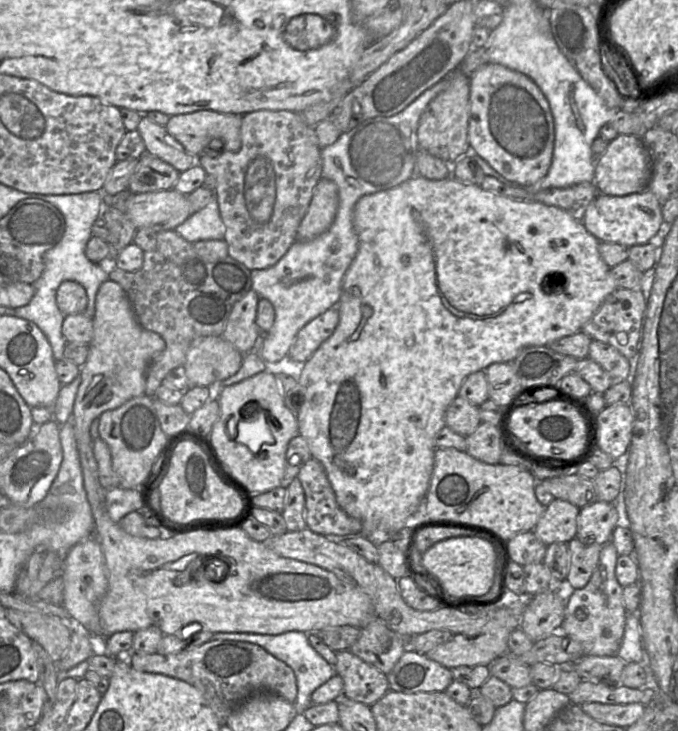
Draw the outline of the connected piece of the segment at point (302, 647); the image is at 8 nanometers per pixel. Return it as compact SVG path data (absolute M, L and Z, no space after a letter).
M286 632L280 635L253 633L214 633L213 640L233 640L254 643L286 663L292 668L297 683L297 697L293 703L297 714L303 714L311 703L313 692L335 675L334 666L330 665L309 643L308 634L304 632Z

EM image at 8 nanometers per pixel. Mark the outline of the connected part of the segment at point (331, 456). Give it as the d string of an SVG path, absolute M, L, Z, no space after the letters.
M416 174L394 188L365 195L355 205L353 222L359 248L342 282L337 305L339 322L333 334L299 367L297 377L302 404L296 418L298 434L306 440L312 459L324 467L339 507L361 522L362 535L377 543L390 540L390 535L404 527L404 522L424 500L434 468L436 435L446 426L446 411L466 377L485 371L493 363L513 362L527 347L550 347L553 342L581 331L617 286L611 268L600 256L599 240L566 210L502 196L479 185L463 183L452 174L443 180L430 180Z

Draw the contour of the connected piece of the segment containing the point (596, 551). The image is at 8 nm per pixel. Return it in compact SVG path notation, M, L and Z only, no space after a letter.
M576 537L569 541L568 545L570 549L570 570L566 579L574 589L581 589L586 586L596 569L604 545L598 543L585 544Z

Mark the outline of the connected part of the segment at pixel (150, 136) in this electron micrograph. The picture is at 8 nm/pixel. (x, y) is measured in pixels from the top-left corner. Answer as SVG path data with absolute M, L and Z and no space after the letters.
M142 115L136 130L145 144L146 154L160 158L180 173L199 165L196 157L186 152L164 126L153 122L146 115Z

